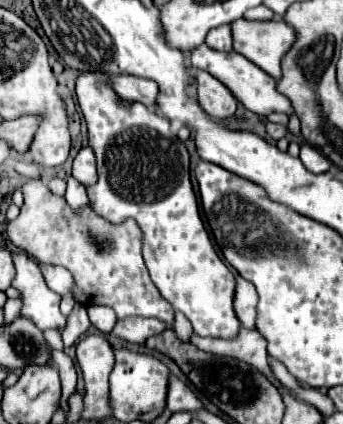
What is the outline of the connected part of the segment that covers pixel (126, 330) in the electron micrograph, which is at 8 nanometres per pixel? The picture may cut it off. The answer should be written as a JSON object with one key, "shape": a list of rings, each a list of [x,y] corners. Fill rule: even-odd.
{"shape":[[[133,317],[133,319],[123,319],[117,321],[115,329],[111,331],[113,335],[127,339],[131,343],[139,343],[143,345],[145,339],[149,335],[157,335],[165,329],[165,323],[161,323],[159,319],[143,319],[143,317]]]}

